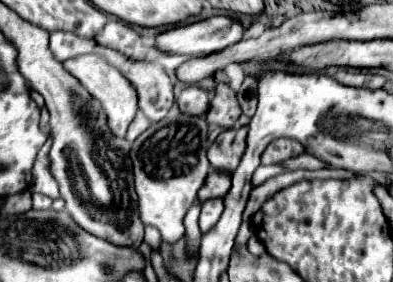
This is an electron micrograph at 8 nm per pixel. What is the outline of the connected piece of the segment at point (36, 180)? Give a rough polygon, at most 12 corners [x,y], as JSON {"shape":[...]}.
{"shape":[[49,139],[33,165],[31,191],[59,199],[59,185],[49,173]]}

